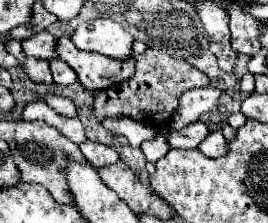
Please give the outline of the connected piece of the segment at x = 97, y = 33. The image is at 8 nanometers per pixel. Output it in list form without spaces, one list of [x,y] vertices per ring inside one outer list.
[[[94,19],[88,23],[82,23],[74,35],[72,41],[82,51],[94,51],[102,53],[106,57],[114,59],[128,59],[132,57],[132,35],[116,21],[112,19]]]

